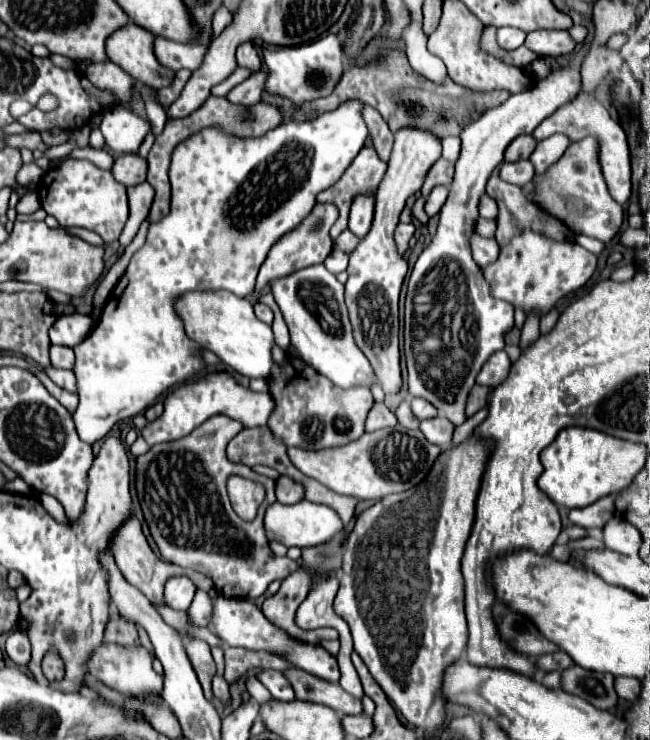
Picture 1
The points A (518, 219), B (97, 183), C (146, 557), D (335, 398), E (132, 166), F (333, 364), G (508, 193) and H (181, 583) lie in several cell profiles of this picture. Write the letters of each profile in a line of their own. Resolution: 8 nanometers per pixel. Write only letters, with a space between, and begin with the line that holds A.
A G
B
C
D
E
F
H

